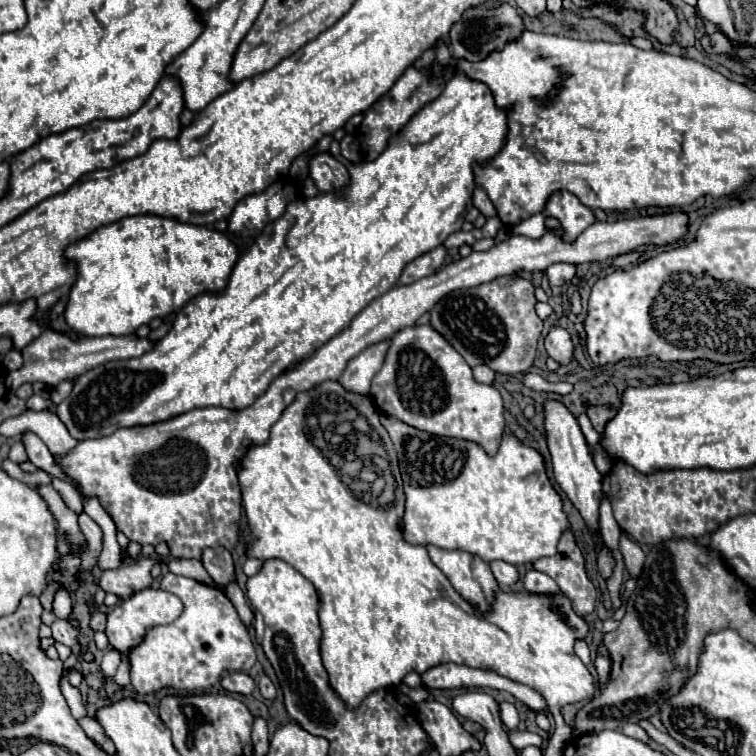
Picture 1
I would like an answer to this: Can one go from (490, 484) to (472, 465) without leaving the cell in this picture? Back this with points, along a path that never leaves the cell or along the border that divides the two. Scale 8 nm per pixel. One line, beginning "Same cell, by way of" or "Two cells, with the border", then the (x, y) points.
Same cell, by way of (488, 484)

